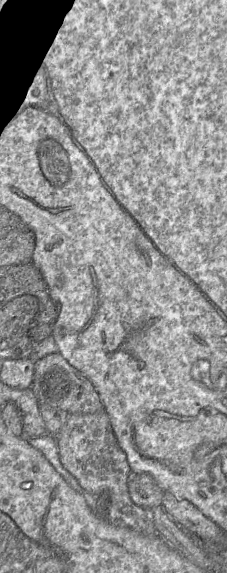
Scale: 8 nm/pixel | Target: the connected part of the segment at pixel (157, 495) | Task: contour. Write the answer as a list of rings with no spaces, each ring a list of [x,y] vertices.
[[[131,471],[127,481],[131,500],[145,510],[162,506],[164,492],[148,474]]]

